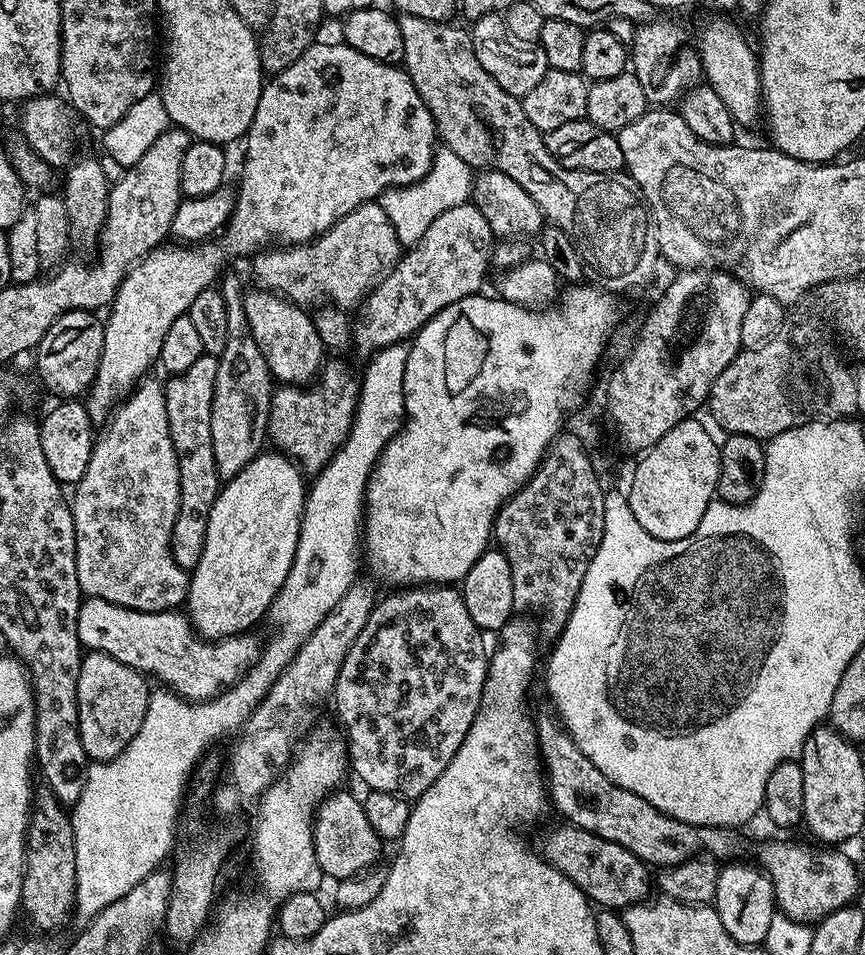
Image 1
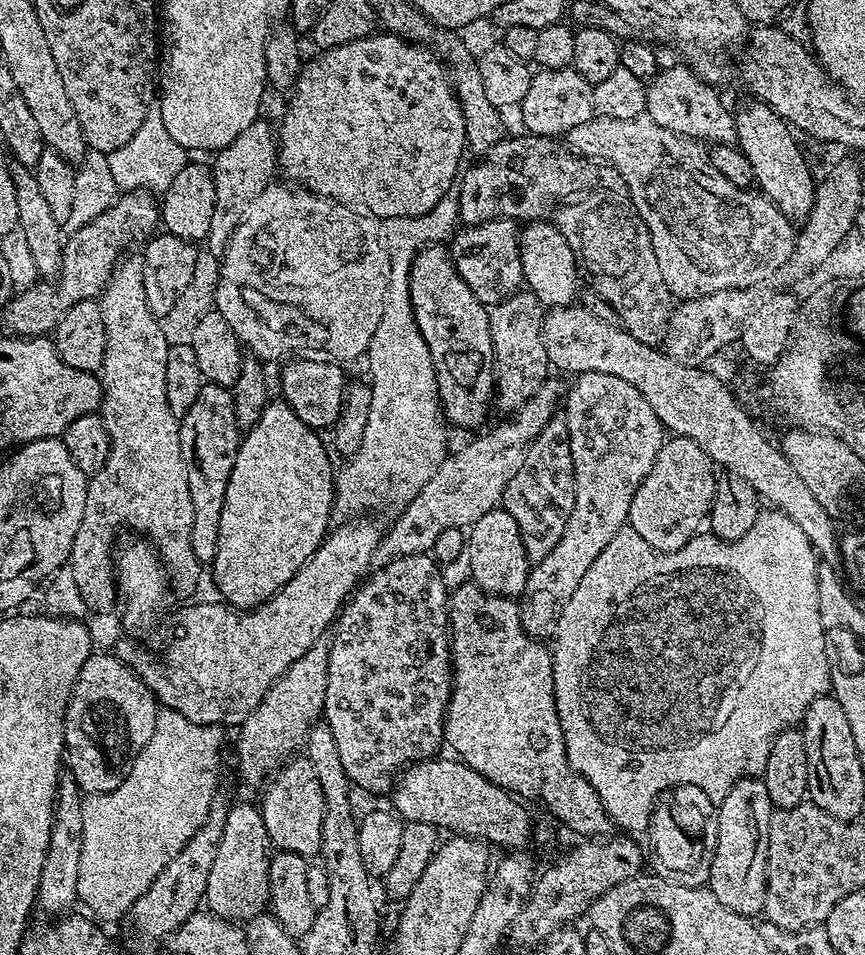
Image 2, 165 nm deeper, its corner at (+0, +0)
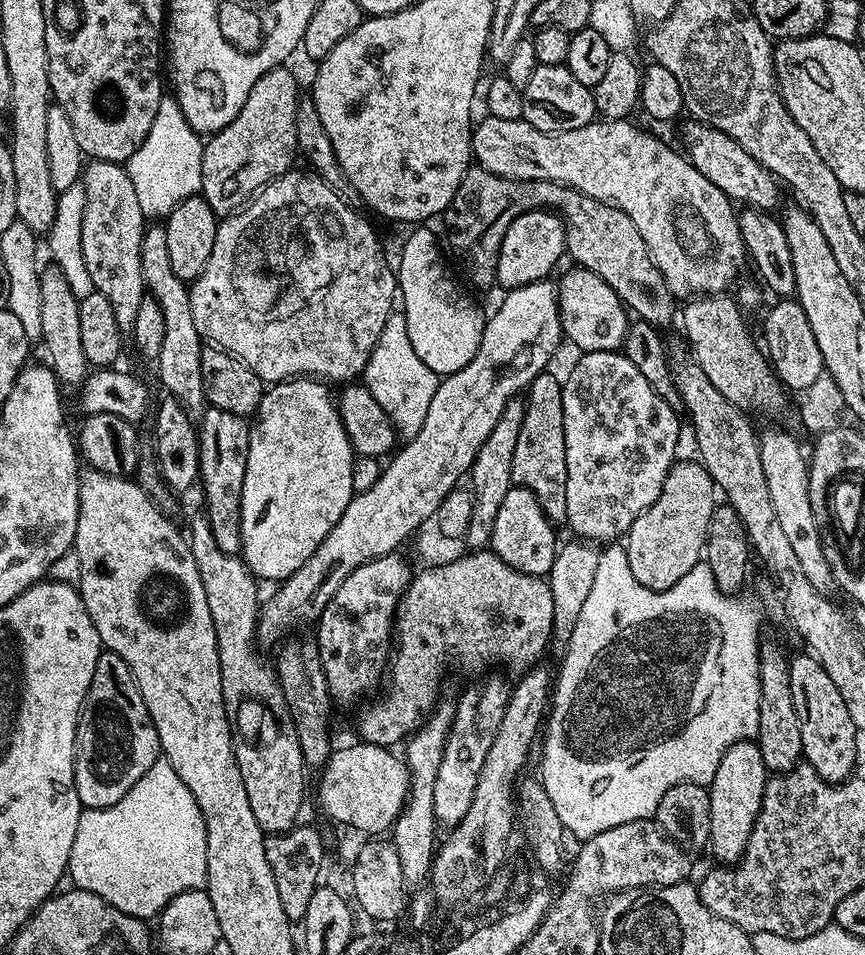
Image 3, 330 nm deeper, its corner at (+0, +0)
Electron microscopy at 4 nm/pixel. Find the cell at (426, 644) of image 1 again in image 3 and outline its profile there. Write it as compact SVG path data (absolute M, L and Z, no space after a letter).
M400 554L380 556L358 566L334 590L334 598L322 610L314 633L333 705L352 704L362 699L379 682L380 675L382 680L394 640L396 607L412 583L413 575L413 569L408 569Z

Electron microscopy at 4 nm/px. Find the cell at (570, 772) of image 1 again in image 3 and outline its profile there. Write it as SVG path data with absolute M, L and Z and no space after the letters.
M472 550L467 554L460 556L456 561L448 565L424 566L421 572L417 571L413 575L412 583L404 591L404 596L400 599L400 605L396 607L396 619L394 621L394 655L390 660L390 675L388 680L388 693L381 698L377 704L372 704L369 708L364 708L360 712L360 721L357 722L356 728L360 731L359 739L365 744L377 744L383 748L392 748L401 742L407 741L408 737L420 727L422 723L422 714L427 714L436 707L440 692L440 679L444 676L444 667L447 664L457 664L460 668L465 668L468 672L483 673L487 664L505 664L510 671L515 674L523 674L528 671L534 664L541 663L540 656L549 647L552 639L552 623L554 622L554 594L550 590L547 579L542 576L531 576L522 570L514 570L514 566L506 566L502 558L495 556L491 550Z

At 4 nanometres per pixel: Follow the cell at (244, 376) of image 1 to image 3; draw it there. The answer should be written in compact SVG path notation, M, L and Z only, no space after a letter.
M281 66L262 74L246 94L242 110L221 132L211 133L203 145L200 192L217 217L243 209L271 180L284 176L298 160L294 118L302 92L291 67Z

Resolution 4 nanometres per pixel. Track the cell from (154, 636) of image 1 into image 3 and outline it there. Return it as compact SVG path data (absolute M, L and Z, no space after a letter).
M551 279L539 280L521 288L514 288L503 293L504 301L496 308L493 316L489 315L484 321L482 342L470 358L470 362L462 370L447 373L437 383L434 398L426 409L426 418L422 421L422 430L411 437L412 440L404 449L401 447L383 465L380 477L374 486L365 492L357 492L346 506L342 518L322 538L322 546L310 554L302 567L279 585L280 588L272 597L263 601L260 619L256 621L256 638L261 645L279 645L285 638L293 635L292 628L299 624L311 625L319 621L322 610L334 598L334 590L358 570L366 562L376 560L380 556L390 556L397 551L399 544L404 544L417 535L423 522L436 515L443 500L458 488L460 479L467 477L472 470L472 463L482 450L482 442L490 438L490 430L498 426L498 418L502 418L502 410L511 400L517 399L527 389L539 372L549 367L552 355L560 348L560 340L565 339L564 327L560 321L560 297L558 288Z

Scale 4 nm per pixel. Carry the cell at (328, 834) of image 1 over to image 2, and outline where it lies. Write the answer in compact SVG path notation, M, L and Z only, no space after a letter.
M300 754L289 760L267 781L264 790L264 797L258 800L258 807L271 843L277 849L305 858L319 857L324 799L318 774L314 766L310 766L307 755Z

